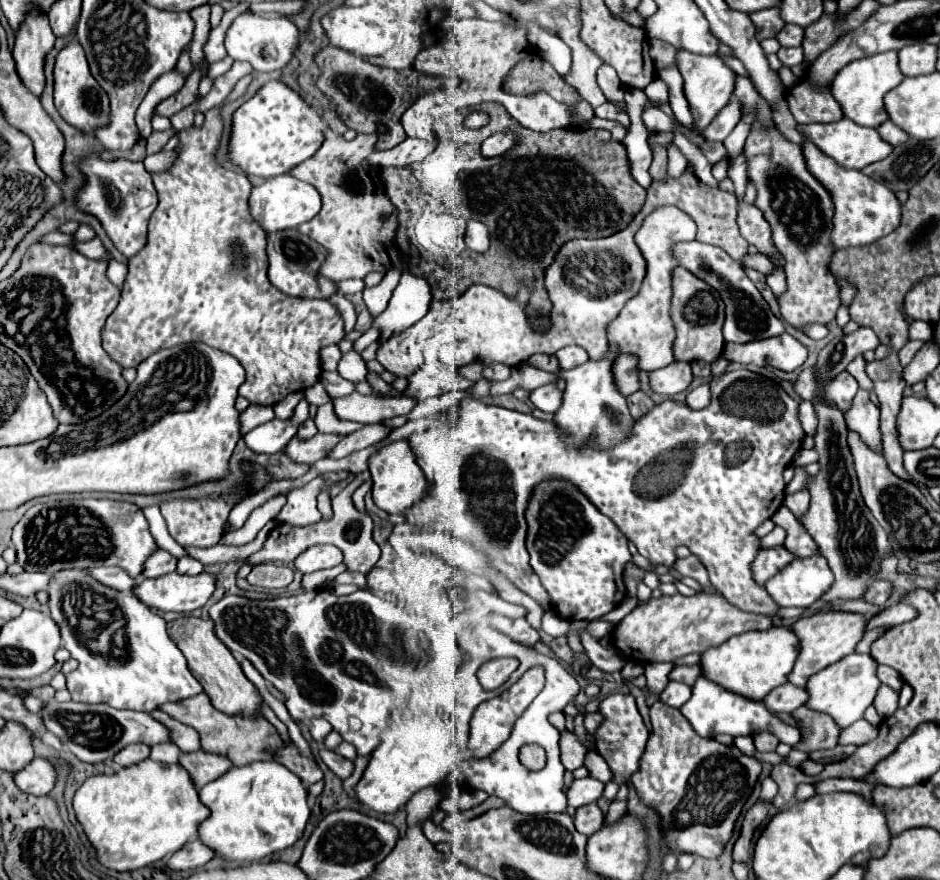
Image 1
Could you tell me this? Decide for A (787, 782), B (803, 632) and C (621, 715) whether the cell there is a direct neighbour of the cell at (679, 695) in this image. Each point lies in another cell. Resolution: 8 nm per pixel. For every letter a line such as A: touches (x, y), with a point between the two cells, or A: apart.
A: apart
B: apart
C: apart

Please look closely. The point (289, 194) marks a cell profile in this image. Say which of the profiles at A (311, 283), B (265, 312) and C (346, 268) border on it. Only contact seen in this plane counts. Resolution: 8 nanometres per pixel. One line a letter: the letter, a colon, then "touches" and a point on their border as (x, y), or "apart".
A: touches (281, 229)
B: touches (252, 214)
C: touches (318, 193)

